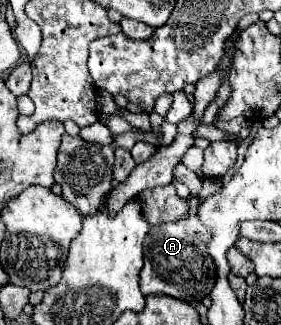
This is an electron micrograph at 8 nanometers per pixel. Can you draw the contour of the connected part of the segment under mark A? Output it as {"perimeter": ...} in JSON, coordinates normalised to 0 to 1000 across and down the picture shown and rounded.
{"perimeter":[[[665,662],[630,686],[580,686],[537,698],[509,748],[516,815],[502,828],[502,895],[509,908],[587,902],[623,920],[673,932],[715,932],[722,914],[751,902],[765,871],[765,809],[737,785],[737,698],[722,698],[701,662]]]}

